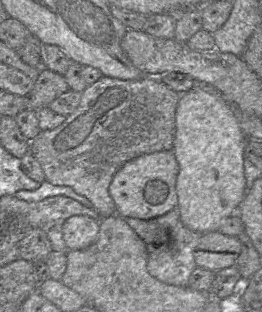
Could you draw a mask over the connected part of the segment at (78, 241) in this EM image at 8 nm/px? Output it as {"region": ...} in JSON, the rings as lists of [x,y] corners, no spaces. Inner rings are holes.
{"region":[[[71,216],[62,225],[62,236],[68,250],[83,250],[92,245],[99,233],[99,220],[88,216]]]}

